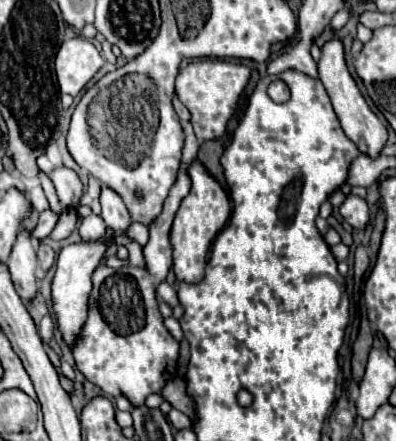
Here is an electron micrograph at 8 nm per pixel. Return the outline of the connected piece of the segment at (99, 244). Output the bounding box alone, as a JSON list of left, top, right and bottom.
[53,238,109,346]

